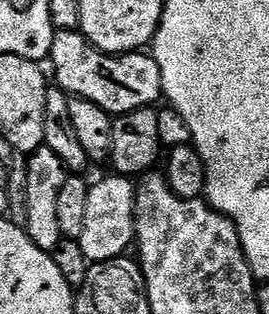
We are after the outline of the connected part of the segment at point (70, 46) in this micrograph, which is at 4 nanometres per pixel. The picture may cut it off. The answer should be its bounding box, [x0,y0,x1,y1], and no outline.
[49,30,163,116]

